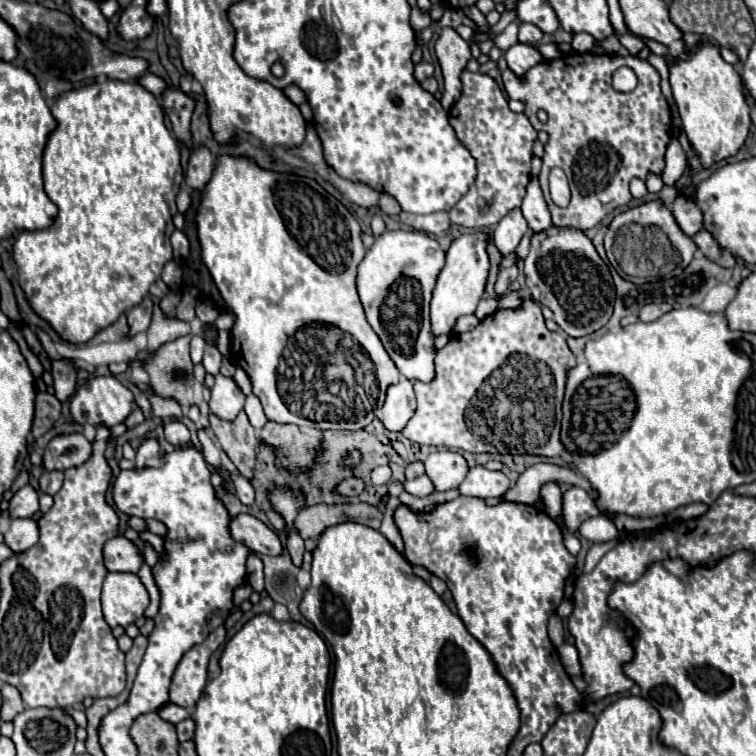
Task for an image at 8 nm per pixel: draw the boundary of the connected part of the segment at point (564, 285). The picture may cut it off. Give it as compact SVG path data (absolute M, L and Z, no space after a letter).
M552 225L544 233L532 233L530 253L524 259L524 275L532 299L550 307L554 321L570 337L590 335L612 317L616 291L610 269L580 229L560 229Z

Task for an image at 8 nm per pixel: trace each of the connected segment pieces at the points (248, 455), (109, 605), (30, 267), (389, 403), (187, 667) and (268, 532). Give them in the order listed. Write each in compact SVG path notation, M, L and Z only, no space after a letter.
M242 411L234 421L222 421L210 413L210 429L214 431L220 447L232 459L236 469L250 479L254 467L254 455L258 447L258 437L250 425L246 413Z
M108 573L102 587L102 613L110 627L130 625L144 615L148 591L134 573Z
M102 79L96 81L92 85L68 91L64 95L60 95L52 107L52 115L58 121L56 131L50 135L46 151L44 151L44 183L46 183L46 191L50 195L50 199L56 203L58 207L58 215L54 219L54 225L42 231L22 231L12 247L12 259L18 267L18 277L20 277L20 287L30 303L30 307L34 309L34 313L38 317L42 317L44 321L50 323L50 327L68 343L86 343L90 341L98 331L110 327L120 313L124 313L126 309L132 309L136 305L140 305L140 301L144 299L144 295L148 293L150 285L156 283L160 279L160 273L164 269L164 265L172 259L172 247L168 243L172 231L174 231L174 223L172 217L176 215L176 195L180 189L180 183L184 179L182 167L180 167L180 149L176 139L170 135L170 131L164 125L164 113L162 107L158 103L158 99L146 91L142 85L134 83L134 81L112 81L112 79Z
M400 377L396 385L388 387L386 401L376 415L386 429L402 431L408 419L414 415L414 411L416 411L416 399L414 399L412 381L408 381L406 377Z
M216 627L204 643L194 645L190 651L184 653L180 659L172 685L170 685L170 701L180 707L194 707L198 697L204 691L208 679L208 659L210 655L224 643L226 629Z
M248 513L230 515L228 531L234 541L248 545L250 551L266 553L266 555L280 555L282 551L278 535L268 525L264 525L262 521L258 521Z

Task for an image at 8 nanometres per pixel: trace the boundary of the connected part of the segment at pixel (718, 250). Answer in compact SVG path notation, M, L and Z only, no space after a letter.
M702 229L702 231L698 231L696 235L692 235L692 239L694 239L694 243L698 245L698 249L700 249L712 263L716 263L716 265L720 265L720 267L728 267L728 269L732 269L732 267L736 265L736 259L734 259L726 249L722 249L708 231Z

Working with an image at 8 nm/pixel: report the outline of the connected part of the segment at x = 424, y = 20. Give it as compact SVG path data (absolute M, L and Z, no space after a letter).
M414 7L412 9L412 17L410 17L410 25L412 25L412 29L416 31L416 33L420 33L422 29L426 29L426 27L430 27L432 25L432 19L430 19L430 13L426 11L420 11L418 7Z

